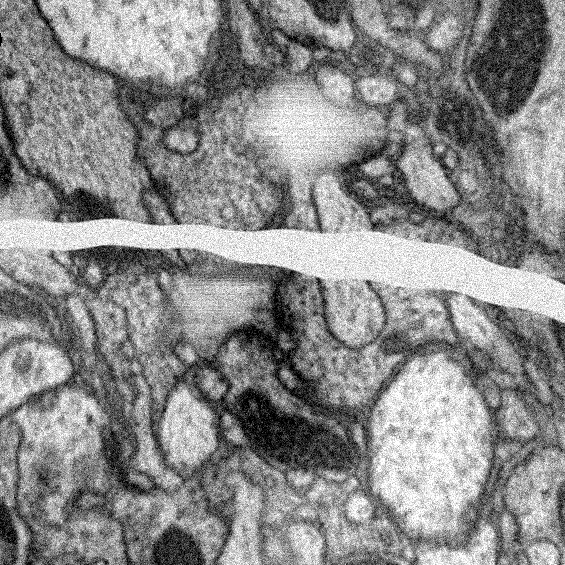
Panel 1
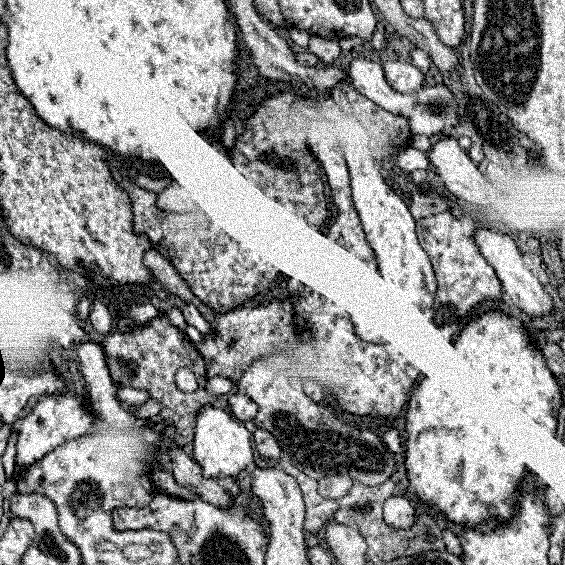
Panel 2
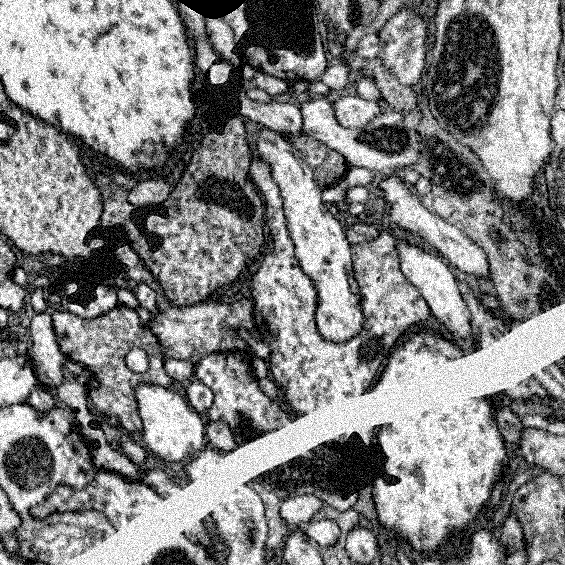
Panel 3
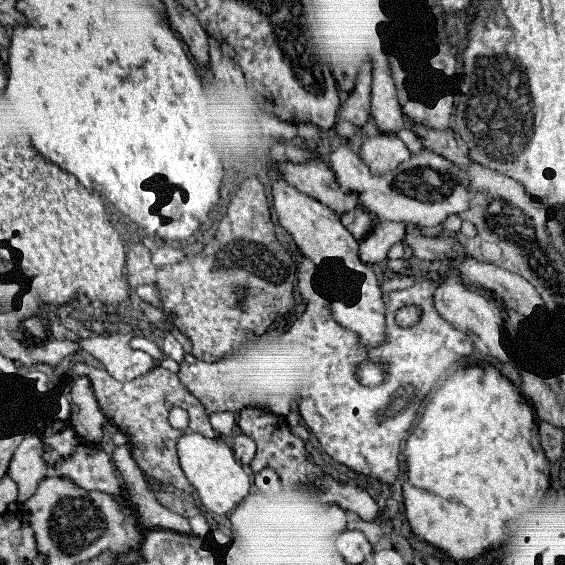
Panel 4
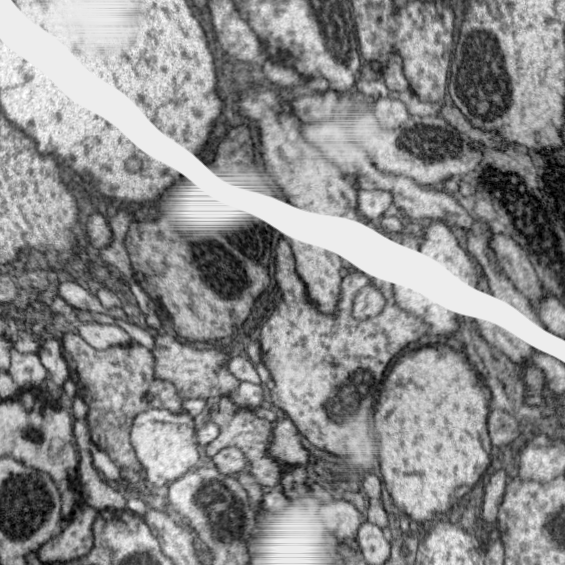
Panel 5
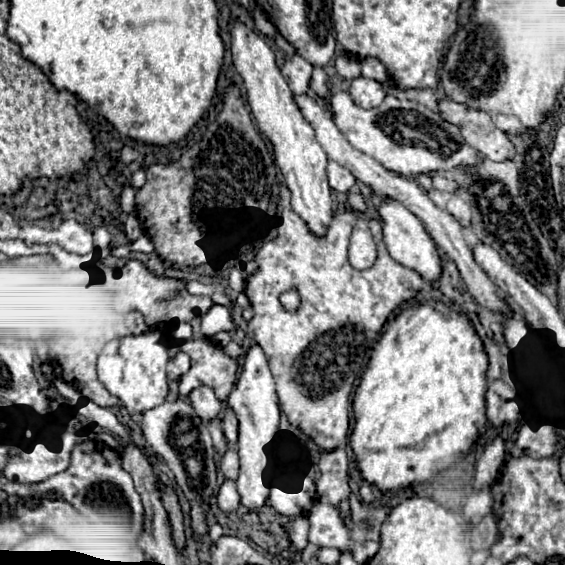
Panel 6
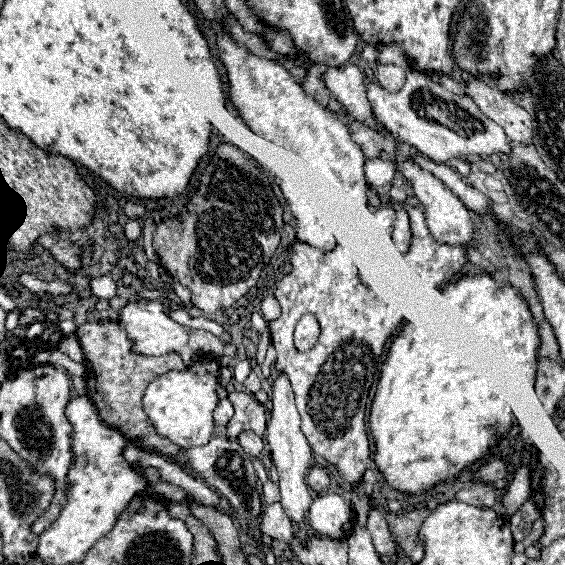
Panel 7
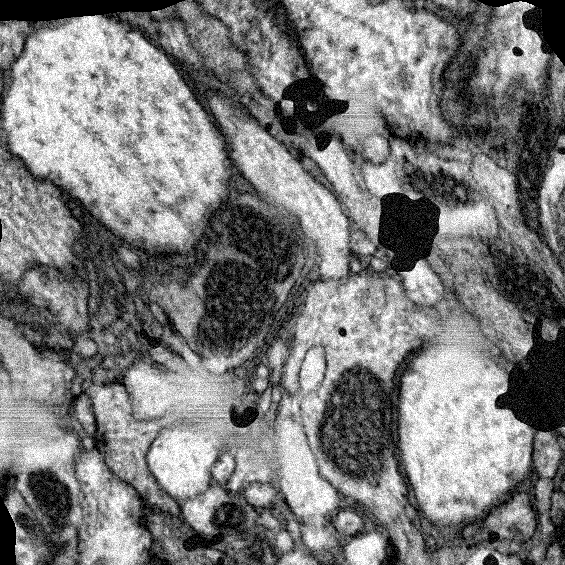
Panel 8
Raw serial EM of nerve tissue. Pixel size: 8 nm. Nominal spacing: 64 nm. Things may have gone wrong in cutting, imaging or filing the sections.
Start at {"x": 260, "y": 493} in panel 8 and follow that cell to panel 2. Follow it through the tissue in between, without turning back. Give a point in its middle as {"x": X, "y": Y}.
{"x": 265, "y": 443}

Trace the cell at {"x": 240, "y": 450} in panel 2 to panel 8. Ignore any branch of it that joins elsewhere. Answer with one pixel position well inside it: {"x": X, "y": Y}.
{"x": 184, "y": 454}

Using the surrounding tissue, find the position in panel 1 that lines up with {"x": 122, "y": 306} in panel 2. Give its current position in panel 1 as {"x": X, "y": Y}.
{"x": 113, "y": 263}

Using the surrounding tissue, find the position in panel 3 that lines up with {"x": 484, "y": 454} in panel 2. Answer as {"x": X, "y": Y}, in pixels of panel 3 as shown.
{"x": 444, "y": 492}

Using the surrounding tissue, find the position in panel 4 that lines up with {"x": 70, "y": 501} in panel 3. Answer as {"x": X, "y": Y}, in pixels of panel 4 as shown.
{"x": 123, "y": 558}

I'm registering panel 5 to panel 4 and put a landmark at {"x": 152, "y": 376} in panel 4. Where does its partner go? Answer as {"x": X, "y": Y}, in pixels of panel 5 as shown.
{"x": 130, "y": 350}

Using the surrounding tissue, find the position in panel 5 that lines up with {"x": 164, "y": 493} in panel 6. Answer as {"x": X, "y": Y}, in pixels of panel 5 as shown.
{"x": 190, "y": 549}

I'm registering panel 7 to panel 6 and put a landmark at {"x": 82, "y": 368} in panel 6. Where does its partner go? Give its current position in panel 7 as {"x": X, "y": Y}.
{"x": 127, "y": 409}

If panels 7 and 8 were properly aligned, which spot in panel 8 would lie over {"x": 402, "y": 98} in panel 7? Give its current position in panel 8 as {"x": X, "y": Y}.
{"x": 386, "y": 170}

